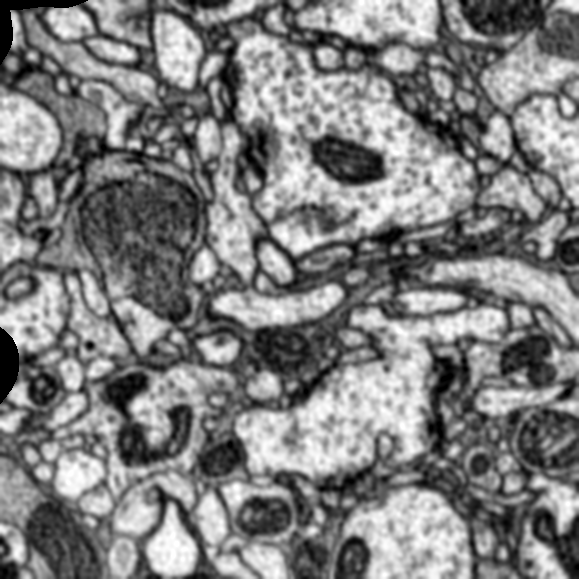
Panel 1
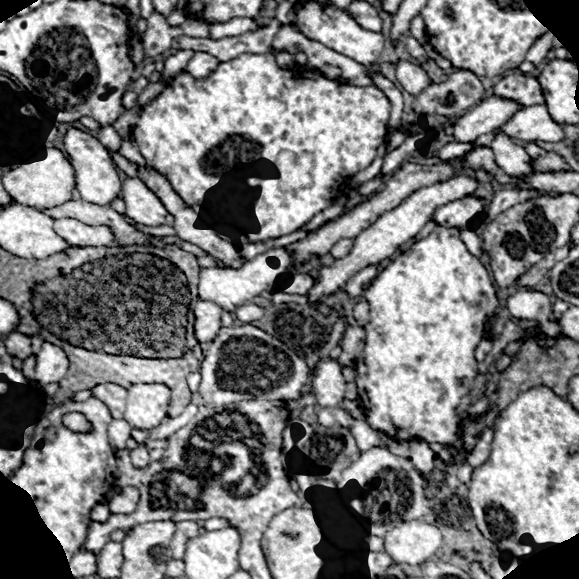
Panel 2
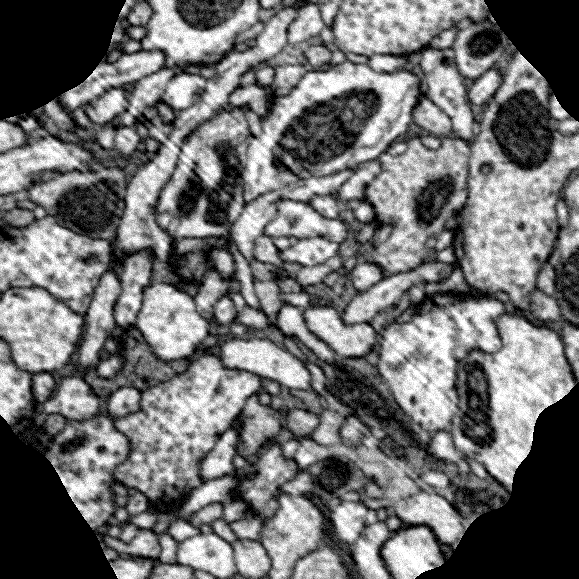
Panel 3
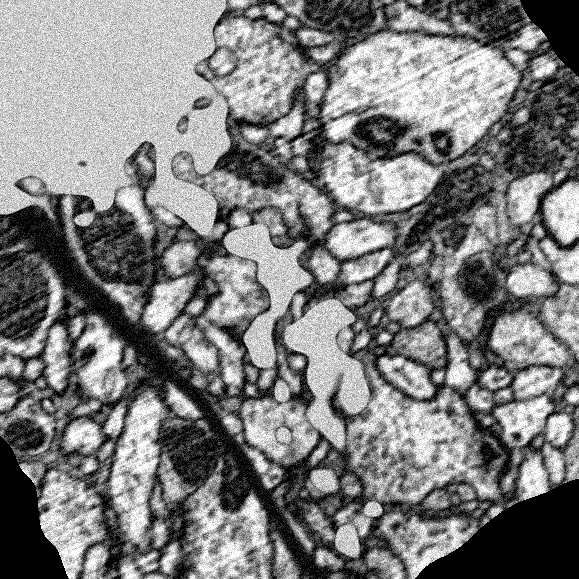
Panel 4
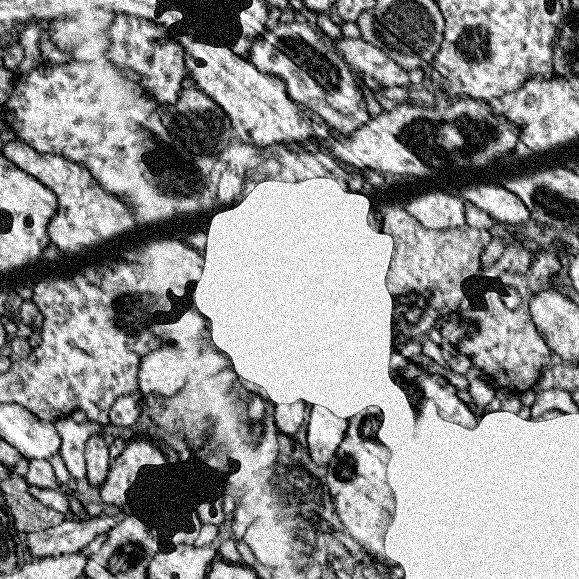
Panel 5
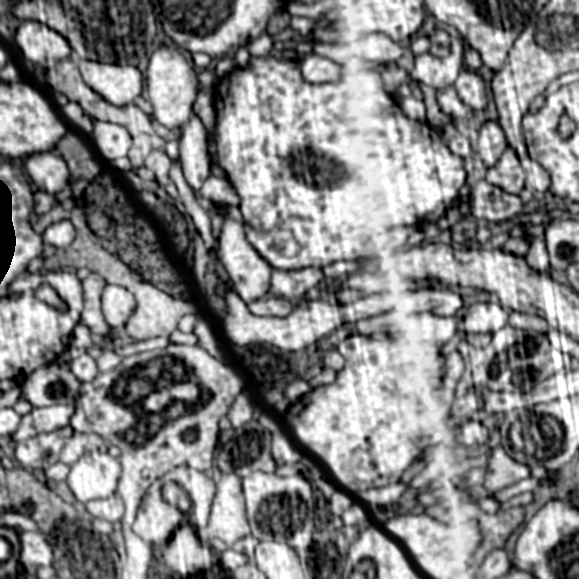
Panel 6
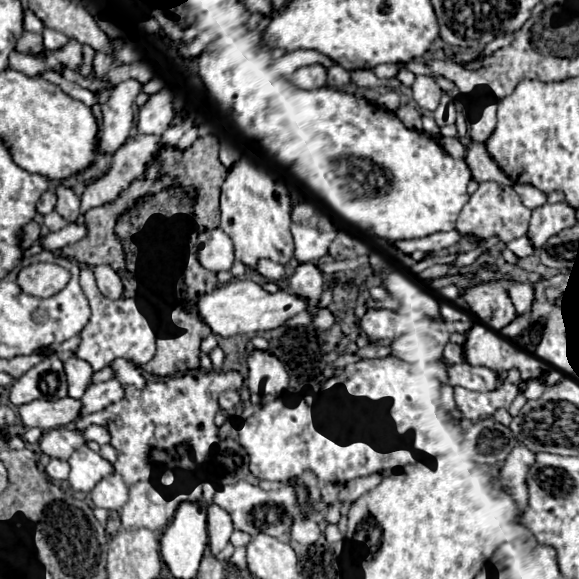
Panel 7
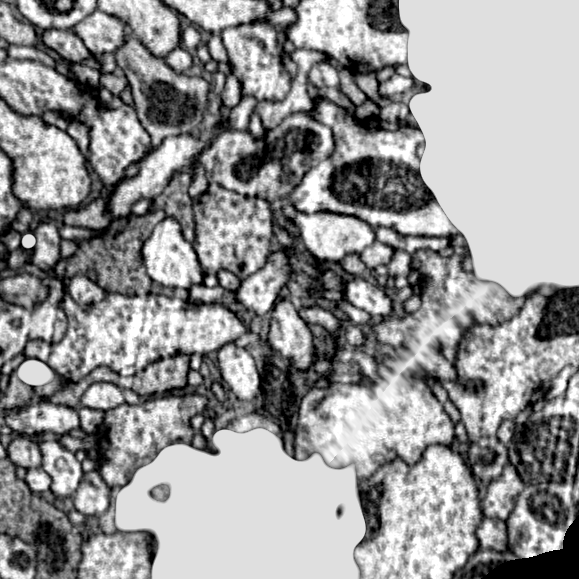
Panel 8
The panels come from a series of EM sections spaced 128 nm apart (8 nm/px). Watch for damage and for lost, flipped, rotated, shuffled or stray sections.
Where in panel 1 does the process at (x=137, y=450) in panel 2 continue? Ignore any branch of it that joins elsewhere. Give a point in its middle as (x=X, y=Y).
(x=72, y=370)

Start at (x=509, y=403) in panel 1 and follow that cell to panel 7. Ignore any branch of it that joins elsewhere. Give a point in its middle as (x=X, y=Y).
(x=473, y=379)

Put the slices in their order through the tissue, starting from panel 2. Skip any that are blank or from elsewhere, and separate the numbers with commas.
2, 6, 1, 7, 8, 3, 4, 5

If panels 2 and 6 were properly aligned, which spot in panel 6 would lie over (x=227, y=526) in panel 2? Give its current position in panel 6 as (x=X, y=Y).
(x=130, y=459)

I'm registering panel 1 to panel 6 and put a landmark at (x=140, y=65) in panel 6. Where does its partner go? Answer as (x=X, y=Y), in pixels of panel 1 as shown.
(x=152, y=45)

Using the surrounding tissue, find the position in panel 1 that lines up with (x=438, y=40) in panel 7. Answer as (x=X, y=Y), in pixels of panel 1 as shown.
(x=450, y=37)

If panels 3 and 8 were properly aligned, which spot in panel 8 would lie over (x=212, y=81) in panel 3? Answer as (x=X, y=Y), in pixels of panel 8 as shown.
(x=344, y=83)

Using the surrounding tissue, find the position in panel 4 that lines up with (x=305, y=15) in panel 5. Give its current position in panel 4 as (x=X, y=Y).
(x=46, y=394)

